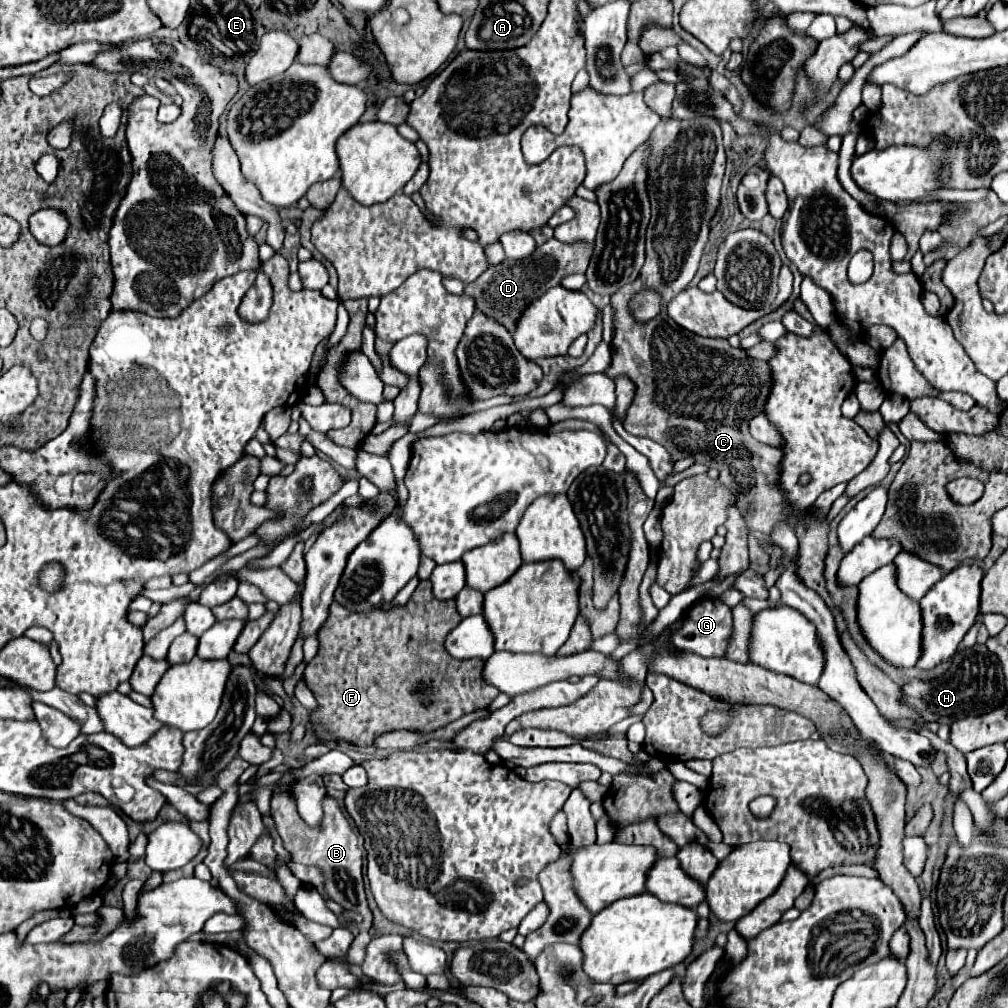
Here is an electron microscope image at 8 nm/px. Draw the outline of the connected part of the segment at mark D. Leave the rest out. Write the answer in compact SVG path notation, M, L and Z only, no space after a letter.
M551 238L543 246L537 246L537 250L527 258L503 260L501 264L491 266L473 284L465 286L465 294L475 300L477 308L493 308L493 318L501 322L509 334L513 334L523 310L543 296L551 284L559 284L565 276L583 274L587 270L589 256L593 252L591 248L593 246L585 248L585 244L561 244L559 240Z

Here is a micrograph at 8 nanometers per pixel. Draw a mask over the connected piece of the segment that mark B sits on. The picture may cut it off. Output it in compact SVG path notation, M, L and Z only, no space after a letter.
M281 788L281 794L271 798L271 818L275 820L275 828L283 840L283 848L291 854L291 860L301 862L301 864L319 866L327 876L327 882L325 882L327 896L333 902L341 904L345 910L359 912L365 920L369 916L373 922L373 914L369 910L365 888L363 888L363 851L358 848L357 832L351 830L339 804L327 796L325 798L325 820L321 822L321 828L305 828L305 824L301 824L301 818L297 816L297 808L293 808L293 800L289 800L289 796L285 796L285 790Z

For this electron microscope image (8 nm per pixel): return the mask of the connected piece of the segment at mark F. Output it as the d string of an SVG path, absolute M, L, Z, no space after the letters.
M429 580L419 582L407 606L389 612L381 608L351 612L339 602L333 602L329 618L319 632L319 652L305 668L305 682L319 704L315 712L309 712L317 740L375 746L375 738L385 732L433 732L477 708L487 708L499 690L483 680L485 660L457 660L451 658L443 646L447 634L461 620L455 600L437 600L431 592Z

